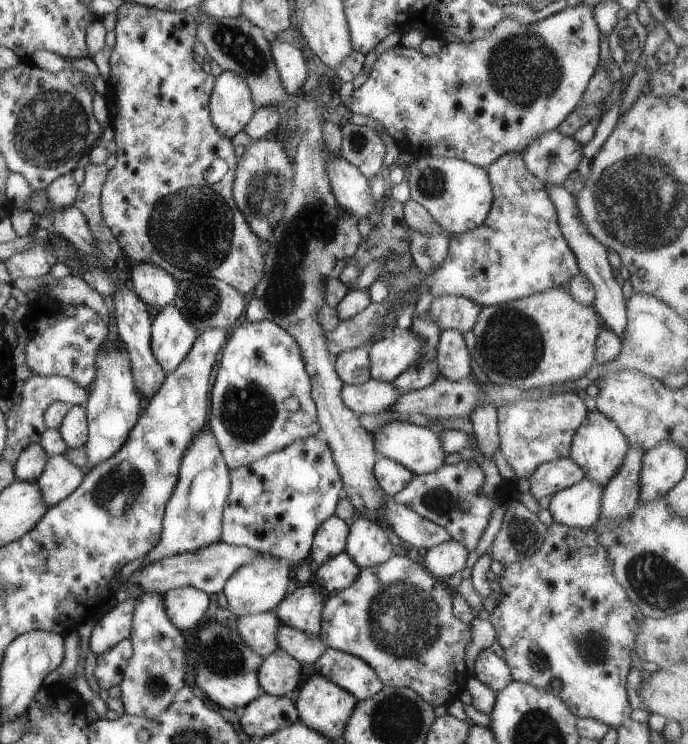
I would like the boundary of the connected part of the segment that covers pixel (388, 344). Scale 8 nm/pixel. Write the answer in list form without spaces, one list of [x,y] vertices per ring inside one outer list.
[[[410,328],[395,330],[374,341],[369,347],[372,379],[392,382],[412,363],[421,362],[423,339]]]

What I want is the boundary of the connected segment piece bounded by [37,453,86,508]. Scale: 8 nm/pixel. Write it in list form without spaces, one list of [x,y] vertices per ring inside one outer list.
[[[64,453],[49,456],[37,480],[45,505],[50,508],[66,498],[80,486],[85,473],[79,466],[73,465]]]

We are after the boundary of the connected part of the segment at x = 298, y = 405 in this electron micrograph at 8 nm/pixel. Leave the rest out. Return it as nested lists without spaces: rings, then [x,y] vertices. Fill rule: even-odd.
[[[243,317],[231,330],[222,350],[222,360],[210,392],[208,428],[215,434],[229,469],[250,464],[286,448],[295,440],[320,435],[317,406],[311,395],[311,378],[297,340],[275,322],[248,321]]]

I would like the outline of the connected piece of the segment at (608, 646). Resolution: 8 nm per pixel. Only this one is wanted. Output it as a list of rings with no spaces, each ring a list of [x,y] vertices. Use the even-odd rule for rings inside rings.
[[[554,521],[547,528],[540,550],[528,558],[523,558],[521,561],[504,566],[502,573],[498,575],[497,581],[501,586],[501,593],[499,594],[500,598],[496,608],[489,617],[489,621],[495,628],[498,644],[504,650],[504,658],[510,667],[513,680],[532,685],[534,688],[547,693],[554,693],[558,698],[562,699],[562,702],[566,702],[568,708],[578,718],[590,717],[600,722],[604,721],[610,728],[618,728],[626,719],[630,718],[629,714],[632,709],[626,695],[626,677],[632,667],[630,664],[632,656],[630,654],[635,648],[635,640],[645,615],[640,610],[640,607],[630,600],[626,590],[622,588],[622,585],[614,576],[613,566],[606,547],[597,539],[595,530],[593,528],[570,528]]]

